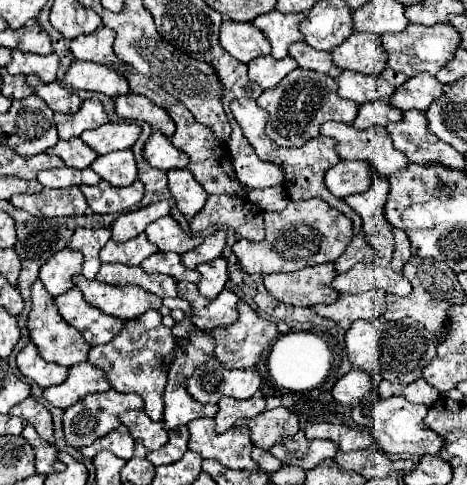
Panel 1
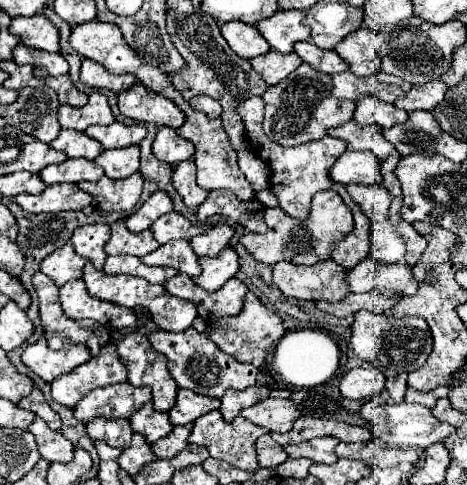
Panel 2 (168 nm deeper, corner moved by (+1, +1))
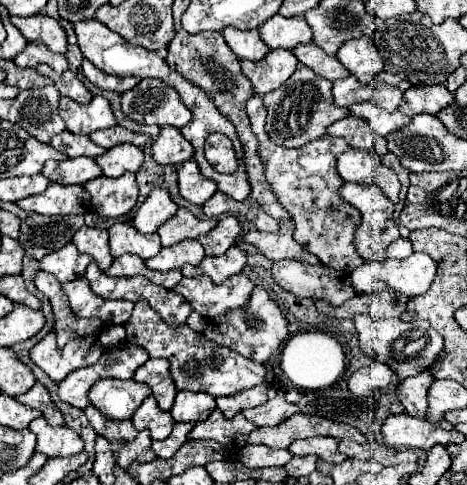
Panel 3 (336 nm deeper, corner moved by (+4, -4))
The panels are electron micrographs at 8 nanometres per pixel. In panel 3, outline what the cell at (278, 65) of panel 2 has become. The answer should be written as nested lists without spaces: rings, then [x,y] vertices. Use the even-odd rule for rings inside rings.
[[[270,50],[260,62],[242,60],[242,72],[250,78],[258,96],[280,88],[294,74],[298,60],[290,50]]]

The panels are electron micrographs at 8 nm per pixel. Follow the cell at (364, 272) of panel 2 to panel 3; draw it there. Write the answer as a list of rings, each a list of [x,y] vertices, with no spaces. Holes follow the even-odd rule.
[[[414,252],[402,260],[386,260],[386,262],[364,262],[356,270],[352,270],[352,288],[356,294],[368,292],[370,282],[380,280],[388,286],[388,290],[404,294],[406,298],[414,298],[424,294],[436,276],[436,262],[422,252]]]

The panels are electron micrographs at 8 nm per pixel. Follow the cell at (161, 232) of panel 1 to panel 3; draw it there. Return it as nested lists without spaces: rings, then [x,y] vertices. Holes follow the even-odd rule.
[[[180,208],[170,220],[166,220],[158,228],[158,234],[162,238],[162,246],[172,246],[182,240],[196,239],[200,234],[210,232],[214,226],[214,220],[200,220],[192,212]]]

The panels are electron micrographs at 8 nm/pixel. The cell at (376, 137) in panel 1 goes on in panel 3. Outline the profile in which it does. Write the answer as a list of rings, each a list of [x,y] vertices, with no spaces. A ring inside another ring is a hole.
[[[346,116],[344,120],[338,120],[328,126],[330,136],[344,138],[350,148],[362,148],[362,150],[374,150],[376,154],[384,156],[386,150],[386,138],[378,136],[366,120],[358,120],[358,116]]]

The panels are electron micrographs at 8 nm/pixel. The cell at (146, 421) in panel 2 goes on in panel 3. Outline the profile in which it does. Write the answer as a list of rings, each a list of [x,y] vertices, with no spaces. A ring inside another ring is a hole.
[[[148,396],[142,402],[138,412],[134,412],[132,422],[134,422],[136,430],[150,430],[152,440],[166,440],[174,426],[170,412],[162,412],[158,408],[158,402],[154,400],[154,396]]]

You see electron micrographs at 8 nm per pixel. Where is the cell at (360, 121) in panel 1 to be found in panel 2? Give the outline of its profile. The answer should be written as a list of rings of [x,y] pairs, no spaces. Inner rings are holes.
[[[365,95],[357,101],[357,109],[353,119],[359,125],[371,125],[377,123],[383,129],[389,129],[397,123],[405,123],[407,121],[407,113],[403,109],[397,109],[391,103],[383,103],[381,99],[377,99],[375,95]]]

